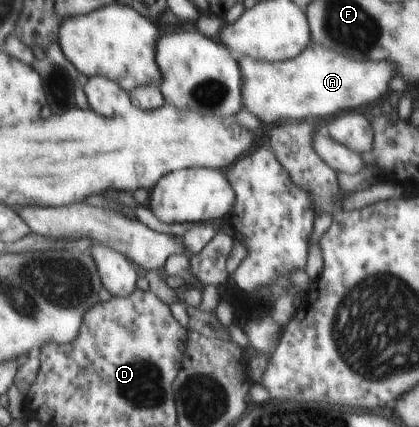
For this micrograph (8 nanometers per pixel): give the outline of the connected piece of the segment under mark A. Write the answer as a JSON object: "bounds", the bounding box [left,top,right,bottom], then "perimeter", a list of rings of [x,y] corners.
{"bounds":[236,43,395,126],"perimeter":[[[311,43],[299,55],[280,62],[253,58],[238,58],[236,62],[242,77],[242,107],[269,126],[301,119],[326,122],[349,110],[367,109],[365,105],[375,103],[389,91],[389,79],[395,75],[395,67],[391,67],[391,63],[367,60],[357,63],[346,55]]]}

